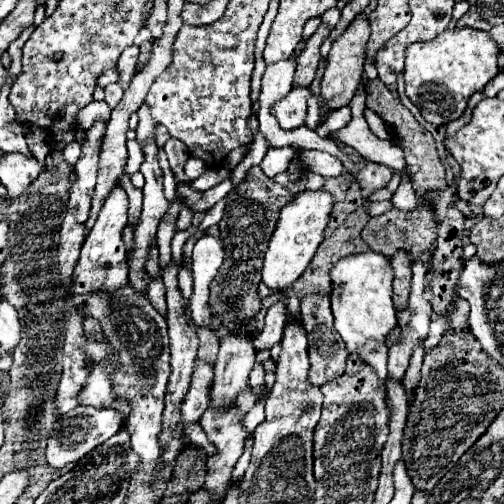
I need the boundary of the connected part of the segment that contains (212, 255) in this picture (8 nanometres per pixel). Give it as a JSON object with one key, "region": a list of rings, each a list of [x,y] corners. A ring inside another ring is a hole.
{"region":[[[202,234],[192,252],[192,272],[194,272],[194,294],[190,298],[192,318],[196,326],[208,326],[208,286],[212,278],[218,274],[220,264],[224,262],[224,248],[218,238],[210,234]]]}

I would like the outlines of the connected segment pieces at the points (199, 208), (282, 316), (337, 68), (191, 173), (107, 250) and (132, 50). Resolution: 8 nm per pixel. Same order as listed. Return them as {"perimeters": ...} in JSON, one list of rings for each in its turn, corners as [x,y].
{"perimeters":[[[[232,173],[230,176],[222,181],[220,184],[210,188],[205,192],[202,199],[194,205],[187,205],[183,203],[185,206],[188,206],[193,212],[206,212],[211,209],[218,201],[226,197],[234,188],[232,184]]],[[[278,302],[278,304],[270,306],[268,312],[266,312],[266,318],[264,318],[264,328],[254,338],[256,352],[270,350],[274,344],[278,344],[282,340],[284,322],[286,322],[286,306],[284,306],[284,302]]],[[[358,14],[350,22],[350,26],[344,30],[344,34],[334,40],[332,50],[328,54],[328,62],[326,62],[326,72],[322,76],[322,98],[326,100],[326,106],[328,106],[326,112],[340,108],[352,100],[364,76],[364,50],[366,50],[368,38],[370,38],[370,24],[364,14]]],[[[189,156],[184,165],[184,172],[190,178],[194,179],[203,174],[207,170],[207,165],[200,158]]],[[[118,184],[112,186],[112,192],[108,194],[108,198],[104,200],[96,224],[92,226],[92,230],[88,232],[82,250],[80,250],[80,258],[78,258],[78,266],[74,272],[74,296],[82,296],[90,290],[116,290],[124,284],[128,284],[128,264],[126,264],[126,248],[122,242],[122,230],[128,222],[128,198],[124,188]]],[[[128,46],[124,52],[122,52],[122,56],[120,56],[120,60],[118,60],[118,72],[120,72],[120,86],[122,88],[126,88],[126,84],[130,82],[130,78],[132,78],[132,72],[136,70],[136,56],[140,54],[140,50],[138,50],[138,46]]]]}

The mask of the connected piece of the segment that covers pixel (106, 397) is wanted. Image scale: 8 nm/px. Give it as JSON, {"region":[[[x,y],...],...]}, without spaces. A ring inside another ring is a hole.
{"region":[[[100,366],[92,368],[88,382],[80,392],[80,404],[94,406],[94,408],[114,408],[114,410],[118,410],[122,414],[122,418],[126,418],[128,412],[130,412],[126,402],[112,396],[110,380],[108,380],[106,372]]]}

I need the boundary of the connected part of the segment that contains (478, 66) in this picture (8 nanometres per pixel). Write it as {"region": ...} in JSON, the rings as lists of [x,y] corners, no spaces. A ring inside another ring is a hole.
{"region":[[[456,28],[446,30],[432,42],[412,44],[406,48],[406,94],[420,110],[426,122],[444,126],[466,110],[468,98],[480,92],[498,74],[498,44],[480,30]]]}

